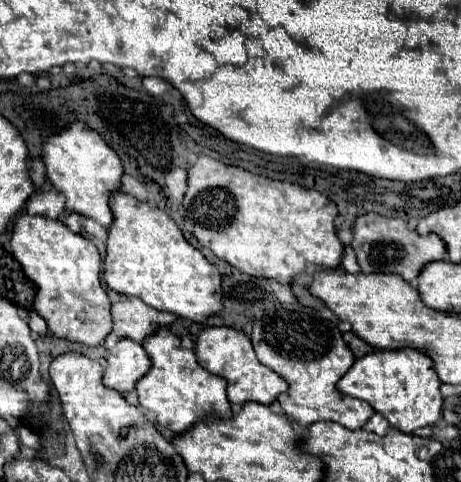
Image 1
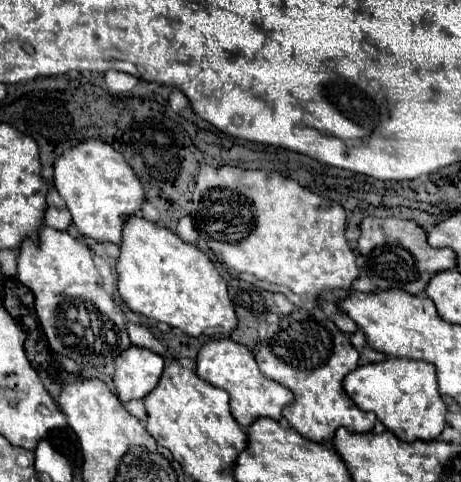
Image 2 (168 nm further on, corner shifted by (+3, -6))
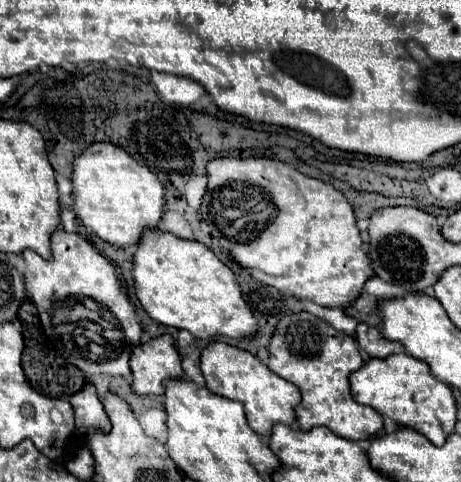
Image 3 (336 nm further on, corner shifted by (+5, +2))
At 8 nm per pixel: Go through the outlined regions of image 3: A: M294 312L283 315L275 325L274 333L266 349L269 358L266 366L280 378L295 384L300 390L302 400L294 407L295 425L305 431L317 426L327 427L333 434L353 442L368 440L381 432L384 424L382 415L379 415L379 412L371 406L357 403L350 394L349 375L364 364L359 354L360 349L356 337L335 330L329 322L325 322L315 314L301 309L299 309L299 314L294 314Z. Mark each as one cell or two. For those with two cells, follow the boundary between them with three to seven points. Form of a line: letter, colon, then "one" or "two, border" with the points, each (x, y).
A: one

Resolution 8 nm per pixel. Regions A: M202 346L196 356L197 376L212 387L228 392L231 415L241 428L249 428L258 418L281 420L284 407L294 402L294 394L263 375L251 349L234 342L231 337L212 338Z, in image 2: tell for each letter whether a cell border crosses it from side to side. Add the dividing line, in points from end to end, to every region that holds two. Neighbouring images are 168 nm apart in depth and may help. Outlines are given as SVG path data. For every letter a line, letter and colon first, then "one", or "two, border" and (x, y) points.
A: one

